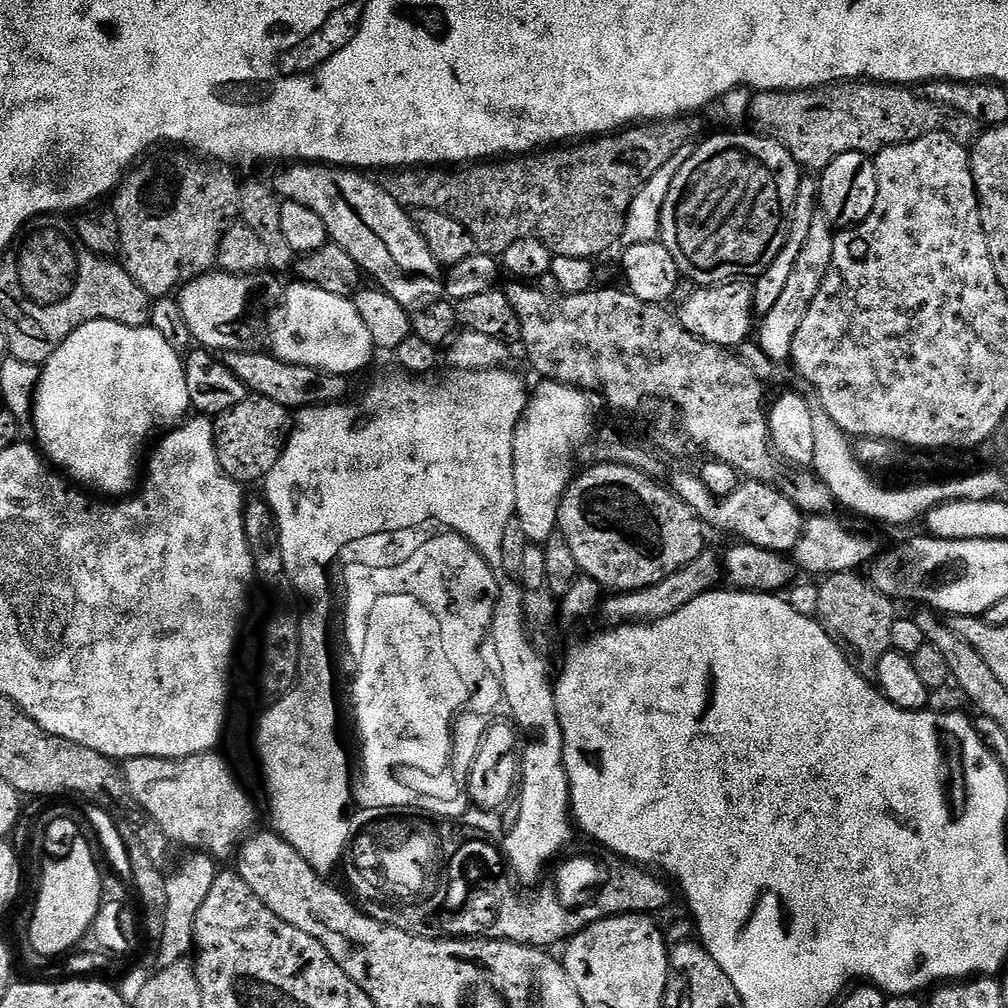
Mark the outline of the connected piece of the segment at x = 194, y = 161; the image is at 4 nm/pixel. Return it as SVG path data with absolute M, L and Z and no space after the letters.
M184 150L177 152L180 152L177 156L152 154L137 163L121 180L110 200L111 211L118 218L122 263L130 278L134 278L149 298L171 297L194 278L213 271L216 268L216 251L226 230L240 220L240 184L228 173L231 171L199 155Z

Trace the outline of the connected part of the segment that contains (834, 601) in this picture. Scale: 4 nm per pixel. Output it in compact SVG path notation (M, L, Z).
M839 572L819 581L815 619L820 621L829 636L839 638L845 645L848 643L856 651L849 651L847 657L859 672L872 674L875 673L882 654L891 649L890 630L898 619L896 608L892 599L882 595L869 579L864 577L863 580L856 572Z

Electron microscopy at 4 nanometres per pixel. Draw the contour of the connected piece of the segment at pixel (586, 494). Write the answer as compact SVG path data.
M596 462L591 466L593 468L586 469L581 476L579 473L569 484L560 503L558 525L559 535L566 538L574 554L574 562L578 562L581 573L587 579L612 594L642 590L662 582L662 578L670 578L670 574L682 570L682 566L694 562L698 554L705 552L704 521L690 510L690 506L686 506L686 502L682 502L682 498L675 496L671 488L625 464Z

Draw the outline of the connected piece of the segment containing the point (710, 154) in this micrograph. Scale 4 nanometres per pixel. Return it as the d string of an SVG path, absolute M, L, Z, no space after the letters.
M724 132L721 136L710 137L705 144L697 143L689 151L686 162L678 170L678 174L674 174L674 182L670 182L670 194L666 194L666 202L662 206L659 243L664 244L666 250L670 250L670 254L674 254L674 262L678 266L681 277L692 279L698 286L744 282L749 278L762 275L770 266L770 262L774 262L774 258L778 258L778 254L788 237L788 228L792 225L792 212L796 208L796 195L800 189L802 169L796 163L796 159L778 142L768 140L765 136L747 135L743 136L740 132Z

